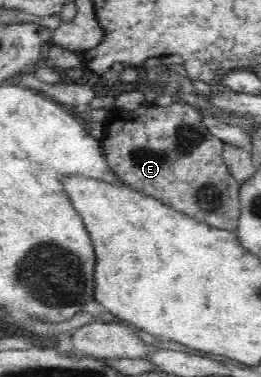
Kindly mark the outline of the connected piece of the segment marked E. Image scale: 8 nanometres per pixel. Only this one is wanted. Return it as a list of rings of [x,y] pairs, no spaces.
[[[174,101],[170,105],[157,105],[152,102],[139,105],[131,111],[115,109],[104,123],[104,134],[100,139],[101,148],[105,152],[109,172],[113,172],[121,182],[136,191],[155,196],[163,204],[185,213],[200,223],[235,231],[241,213],[238,192],[242,183],[233,177],[225,164],[222,141],[211,134],[209,126],[203,122],[207,115],[206,112],[191,107],[189,103],[180,101]]]

